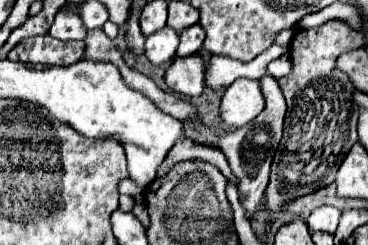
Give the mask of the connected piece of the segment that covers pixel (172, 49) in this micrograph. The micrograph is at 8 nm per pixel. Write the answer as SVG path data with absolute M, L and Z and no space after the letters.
M165 26L147 36L145 56L149 58L151 64L167 64L175 58L177 46L179 46L179 34Z

